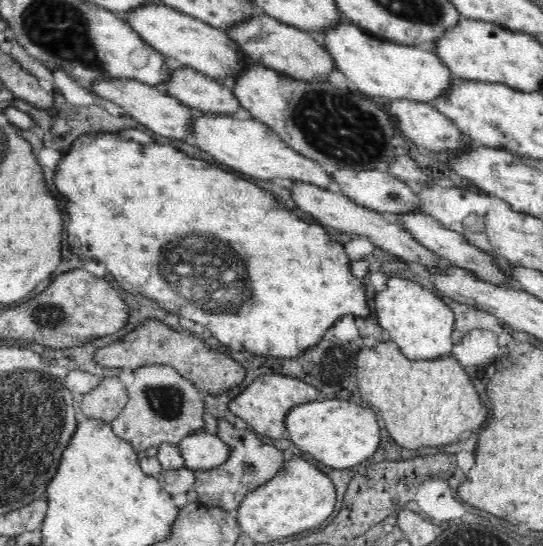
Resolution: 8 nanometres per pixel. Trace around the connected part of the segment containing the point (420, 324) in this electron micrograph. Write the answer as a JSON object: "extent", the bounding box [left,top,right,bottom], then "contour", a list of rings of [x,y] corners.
{"extent":[376,276,455,360],"contour":[[[393,276],[387,280],[386,290],[376,293],[376,316],[378,324],[388,330],[391,339],[402,350],[402,354],[410,360],[434,360],[450,355],[452,352],[452,332],[455,330],[455,315],[443,300],[426,287],[422,287],[417,280],[411,281],[404,276]]]}

